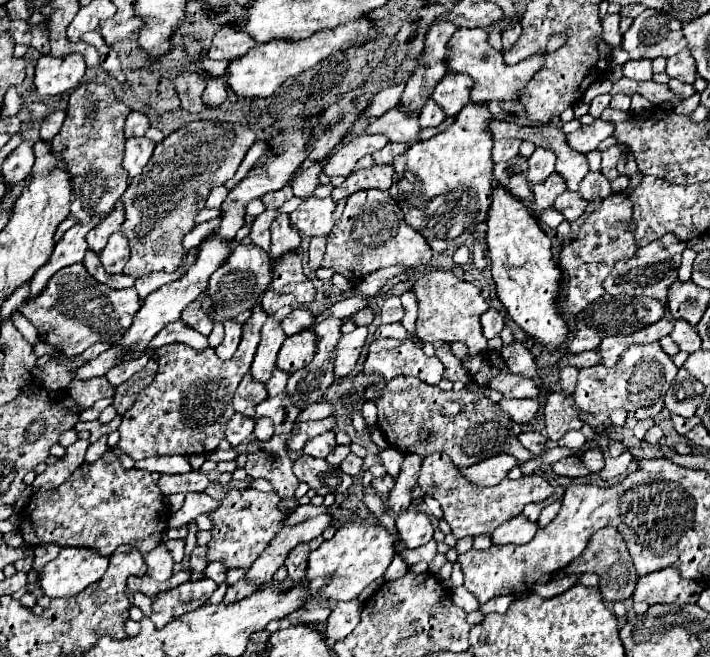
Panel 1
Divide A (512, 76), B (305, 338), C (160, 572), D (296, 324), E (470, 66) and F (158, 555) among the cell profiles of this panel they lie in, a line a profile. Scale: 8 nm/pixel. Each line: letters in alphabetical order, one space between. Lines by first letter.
A E
B
C F
D

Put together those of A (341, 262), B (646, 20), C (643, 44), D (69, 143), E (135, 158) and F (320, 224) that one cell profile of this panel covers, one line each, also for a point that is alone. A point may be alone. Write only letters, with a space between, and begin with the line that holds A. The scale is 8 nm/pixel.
A
B C
D
E
F

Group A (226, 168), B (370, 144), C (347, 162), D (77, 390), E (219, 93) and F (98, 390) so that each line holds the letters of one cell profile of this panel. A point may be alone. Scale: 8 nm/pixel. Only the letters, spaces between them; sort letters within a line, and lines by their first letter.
A
B C
D F
E

